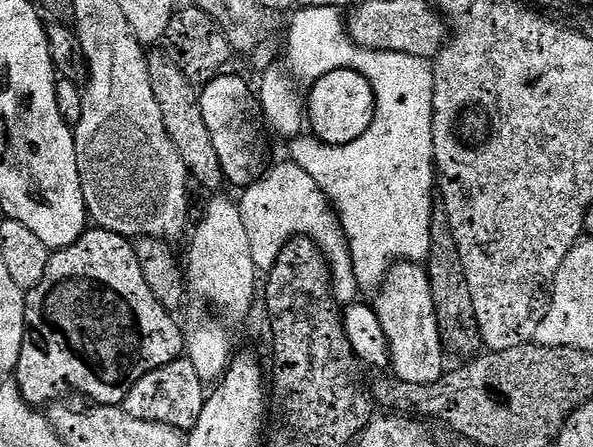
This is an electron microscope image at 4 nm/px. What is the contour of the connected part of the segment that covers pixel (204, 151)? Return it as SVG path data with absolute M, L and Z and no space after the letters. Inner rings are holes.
M165 54L148 55L150 74L153 77L154 94L159 102L159 109L163 114L163 123L166 125L167 136L173 142L180 158L190 170L192 179L197 181L209 192L217 192L224 185L224 174L218 153L211 144L211 136L207 127L201 123L201 115L198 114L197 105L194 101L193 92L189 90L185 79L181 78L180 65L172 62Z

